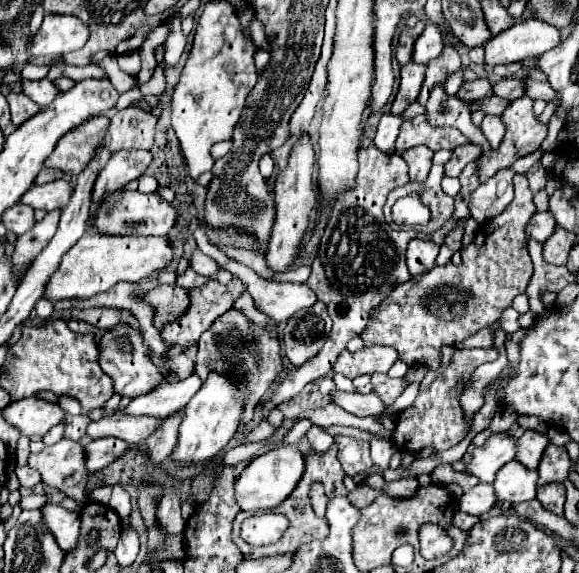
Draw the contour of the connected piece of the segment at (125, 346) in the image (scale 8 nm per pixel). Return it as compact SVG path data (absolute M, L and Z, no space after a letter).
M117 324L99 338L99 366L113 380L117 394L135 398L141 396L141 392L149 392L155 386L155 382L159 384L163 376L157 370L157 366L151 362L147 352L149 348L143 344L141 334L129 324Z

